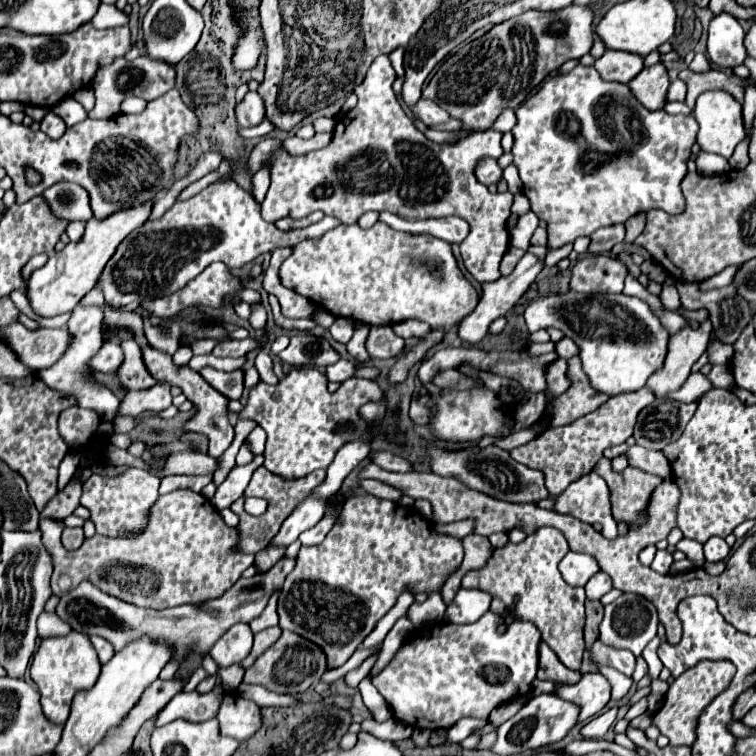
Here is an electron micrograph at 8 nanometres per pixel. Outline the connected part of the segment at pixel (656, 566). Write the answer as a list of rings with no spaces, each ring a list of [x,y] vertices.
[[[658,550],[656,552],[656,558],[654,558],[654,562],[652,562],[652,570],[654,572],[658,572],[658,574],[668,574],[668,570],[670,570],[670,566],[672,566],[672,554],[668,552],[668,550]]]

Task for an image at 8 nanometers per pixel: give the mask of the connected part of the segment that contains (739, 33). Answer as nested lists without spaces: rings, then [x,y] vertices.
[[[720,14],[712,18],[708,28],[708,42],[706,42],[706,54],[712,64],[718,68],[736,68],[744,64],[748,52],[744,46],[746,32],[738,24],[738,20],[730,14]]]

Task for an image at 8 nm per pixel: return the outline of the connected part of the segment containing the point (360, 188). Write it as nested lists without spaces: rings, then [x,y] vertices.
[[[388,56],[376,58],[362,84],[354,88],[358,104],[336,122],[332,142],[322,150],[292,156],[282,148],[282,140],[270,136],[254,146],[246,162],[249,174],[264,164],[270,166],[270,188],[262,202],[262,216],[276,222],[286,216],[304,218],[314,210],[322,210],[348,224],[354,224],[370,210],[388,210],[404,220],[460,216],[470,224],[470,236],[460,244],[466,270],[478,282],[498,280],[502,276],[500,260],[508,250],[506,220],[514,196],[512,192],[488,192],[474,178],[474,166],[480,158],[498,159],[504,154],[500,146],[502,132],[486,130],[452,146],[434,144],[414,128],[400,108],[392,92],[394,78]]]

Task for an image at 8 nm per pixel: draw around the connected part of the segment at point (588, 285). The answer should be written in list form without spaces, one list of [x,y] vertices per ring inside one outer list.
[[[588,254],[574,264],[570,288],[580,294],[592,294],[592,292],[616,294],[622,292],[624,288],[626,272],[628,272],[626,266],[610,254],[598,254],[598,256]]]

